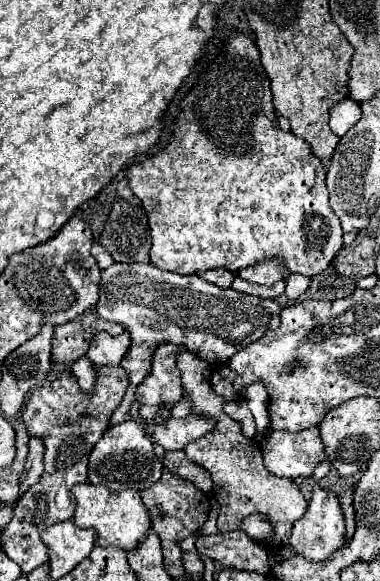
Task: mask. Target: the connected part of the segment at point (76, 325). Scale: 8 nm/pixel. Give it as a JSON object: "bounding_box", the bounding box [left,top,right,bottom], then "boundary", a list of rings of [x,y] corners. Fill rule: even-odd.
{"bounding_box":[52,313,124,369],"boundary":[[[86,313],[56,327],[56,333],[52,339],[52,347],[54,347],[52,361],[60,369],[68,369],[70,363],[74,363],[76,359],[82,357],[82,353],[88,349],[90,339],[100,331],[117,336],[124,332],[124,328],[120,324],[104,321],[98,315],[90,317]],[[62,363],[66,363],[66,365],[62,365]]]}

